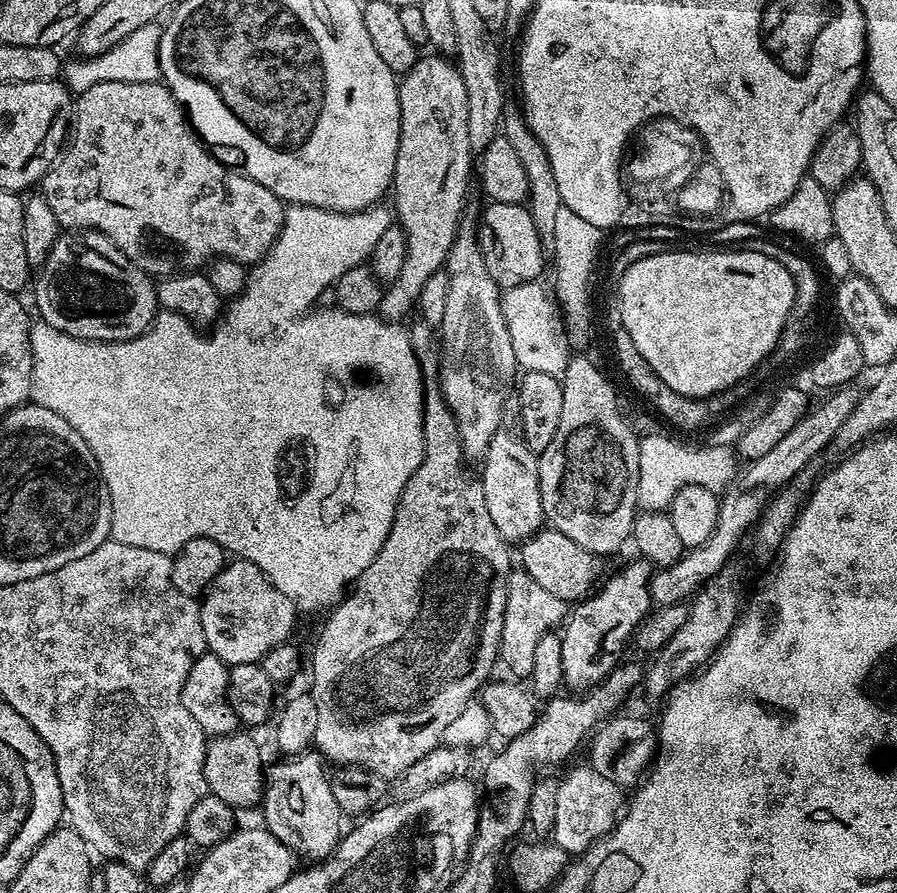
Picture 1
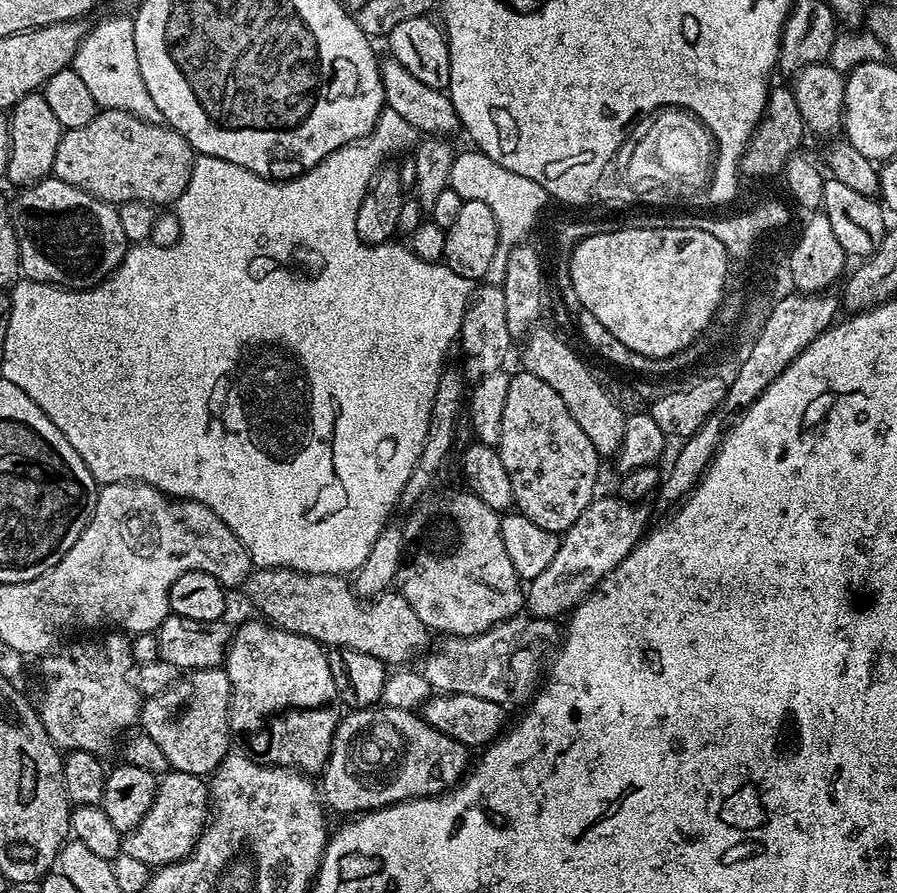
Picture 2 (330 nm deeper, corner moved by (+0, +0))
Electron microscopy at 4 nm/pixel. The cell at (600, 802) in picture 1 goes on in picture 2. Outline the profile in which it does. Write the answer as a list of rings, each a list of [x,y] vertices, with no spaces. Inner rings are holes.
[[[373,706],[348,713],[336,726],[332,749],[322,769],[322,800],[331,811],[363,814],[403,800],[442,796],[469,771],[469,749],[434,730],[415,711]]]

